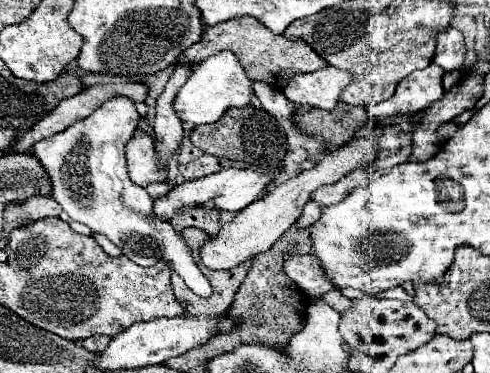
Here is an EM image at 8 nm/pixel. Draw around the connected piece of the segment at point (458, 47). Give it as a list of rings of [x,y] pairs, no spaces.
[[[447,26],[445,30],[439,30],[435,34],[435,56],[433,56],[433,62],[437,66],[441,66],[445,72],[451,72],[451,70],[463,70],[465,68],[465,56],[467,56],[467,50],[465,50],[465,42],[463,42],[463,34],[453,28],[453,26]]]

